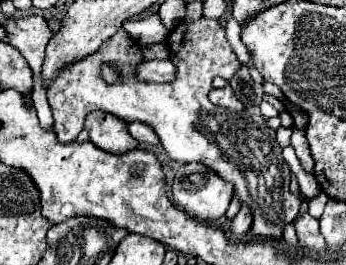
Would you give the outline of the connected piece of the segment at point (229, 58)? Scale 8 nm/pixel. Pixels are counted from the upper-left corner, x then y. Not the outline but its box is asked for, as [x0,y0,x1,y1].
[48,18,300,240]

